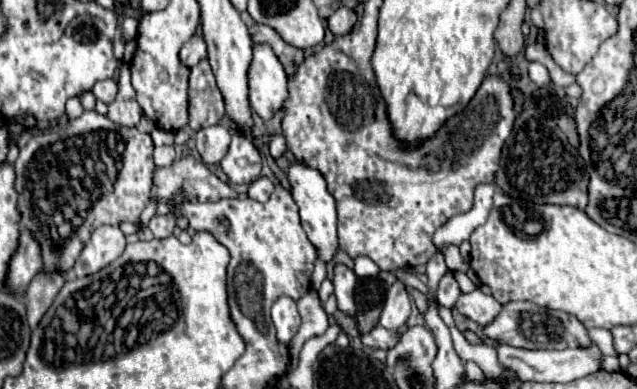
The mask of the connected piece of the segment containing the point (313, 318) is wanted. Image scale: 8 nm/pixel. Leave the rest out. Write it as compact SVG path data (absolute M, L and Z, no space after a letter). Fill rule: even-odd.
M311 290L298 300L297 307L302 322L289 348L289 353L292 355L290 367L298 365L299 354L304 343L311 337L323 335L329 327L327 313L316 291Z

